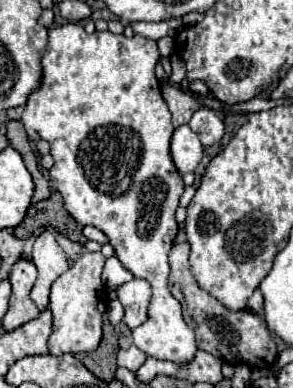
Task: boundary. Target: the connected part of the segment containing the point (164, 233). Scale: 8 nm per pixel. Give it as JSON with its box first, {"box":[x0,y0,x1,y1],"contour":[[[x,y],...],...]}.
{"box":[22,23,198,365],"contour":[[[66,23],[66,25],[60,25],[60,27],[52,27],[52,29],[48,29],[46,53],[42,55],[42,81],[40,81],[40,87],[28,95],[28,103],[26,103],[26,109],[22,113],[22,123],[24,123],[24,129],[26,129],[30,139],[34,139],[34,141],[46,139],[50,143],[50,155],[54,157],[54,167],[50,169],[48,175],[50,175],[50,183],[62,193],[66,211],[80,225],[94,225],[94,227],[98,227],[108,237],[110,245],[116,249],[116,257],[124,263],[124,267],[130,269],[134,273],[134,277],[142,277],[142,279],[152,283],[154,297],[152,297],[152,303],[150,303],[150,309],[148,309],[148,321],[132,331],[134,345],[140,351],[144,351],[148,357],[172,361],[176,365],[188,365],[188,361],[192,361],[192,357],[196,355],[196,349],[198,349],[196,341],[194,341],[194,331],[184,323],[182,307],[168,291],[168,275],[170,275],[168,253],[170,253],[172,241],[174,241],[174,237],[178,233],[178,223],[174,219],[174,211],[176,211],[178,199],[180,199],[180,195],[184,191],[184,183],[182,183],[182,177],[180,177],[180,173],[176,171],[176,167],[172,163],[172,157],[170,157],[170,137],[172,137],[174,127],[172,127],[172,121],[170,121],[168,105],[166,105],[166,101],[164,101],[164,97],[160,93],[160,81],[154,75],[154,65],[156,65],[158,59],[160,59],[160,53],[158,53],[156,41],[144,39],[140,35],[134,35],[132,39],[128,39],[124,35],[114,35],[110,31],[104,31],[104,33],[94,31],[92,35],[88,35],[80,23]]]}

